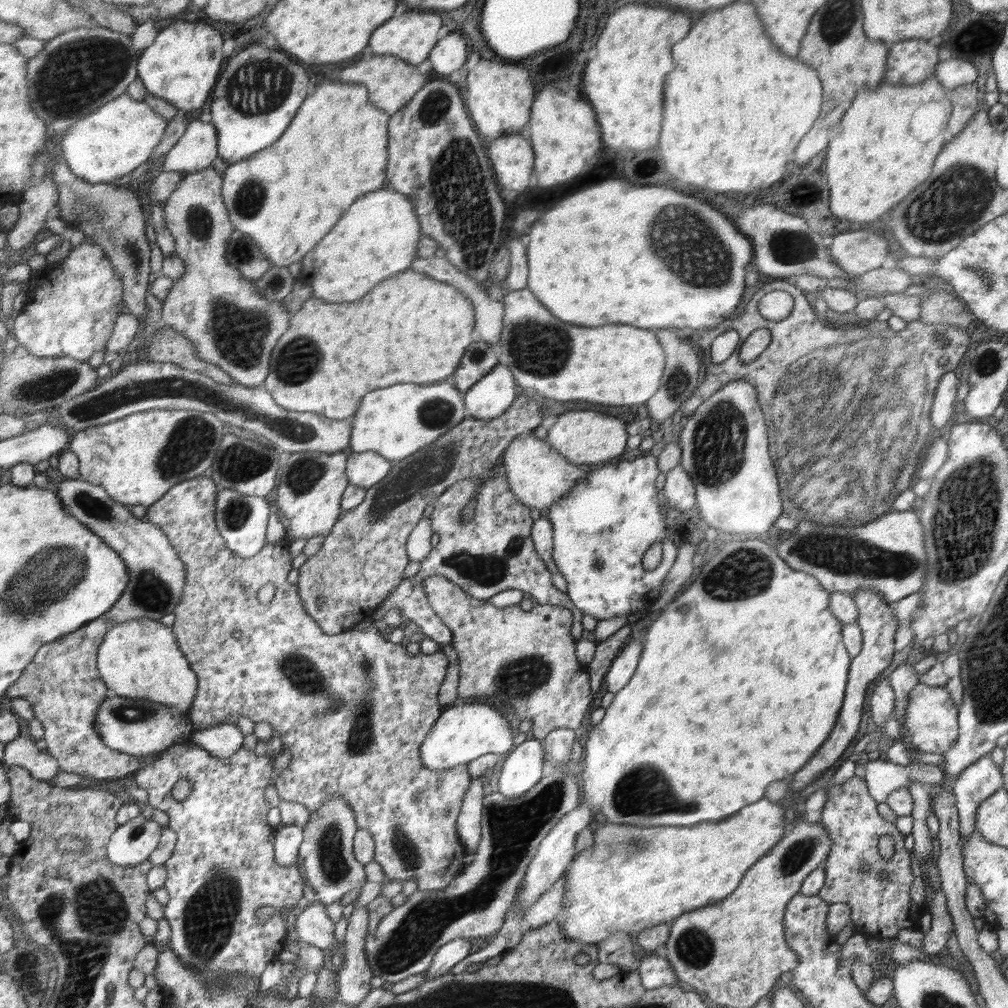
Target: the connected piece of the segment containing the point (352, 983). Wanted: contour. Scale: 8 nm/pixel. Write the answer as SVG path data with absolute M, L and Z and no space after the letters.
M354 907L350 919L347 920L343 967L337 970L335 982L338 989L337 998L350 1006L361 1004L373 989L370 985L373 974L364 950L368 923L367 907Z

